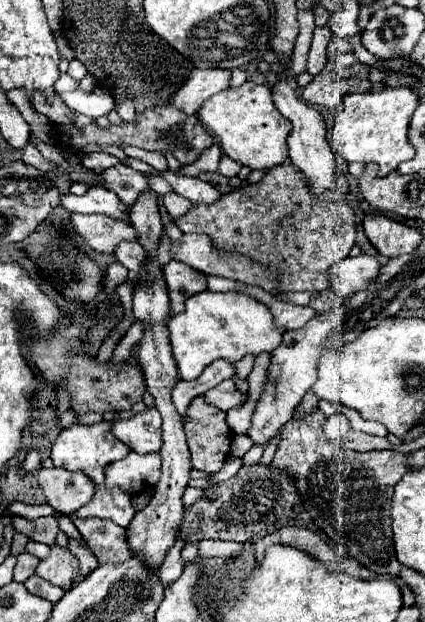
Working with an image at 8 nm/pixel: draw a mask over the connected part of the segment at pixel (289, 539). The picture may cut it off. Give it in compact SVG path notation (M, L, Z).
M284 526L276 532L266 534L264 538L260 538L254 546L256 546L256 560L260 560L264 556L266 546L270 544L288 544L288 546L296 546L300 550L306 550L308 554L316 556L318 560L324 562L324 568L330 572L340 571L339 562L341 557L324 542L318 540L318 534L314 534L308 528L300 528L300 526Z

